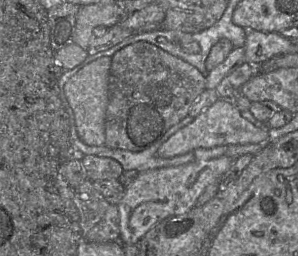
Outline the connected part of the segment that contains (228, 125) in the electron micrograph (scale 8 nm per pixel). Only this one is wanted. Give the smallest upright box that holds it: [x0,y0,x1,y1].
[158,99,270,158]

